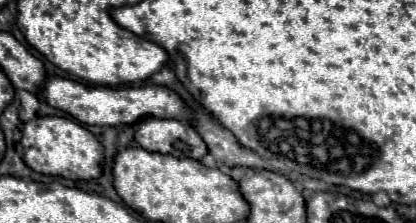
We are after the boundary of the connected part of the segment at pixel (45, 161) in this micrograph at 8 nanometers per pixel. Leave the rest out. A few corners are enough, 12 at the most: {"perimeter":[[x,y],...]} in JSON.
{"perimeter":[[69,118],[24,123],[23,160],[71,180],[101,176],[103,146]]}

